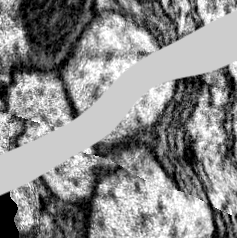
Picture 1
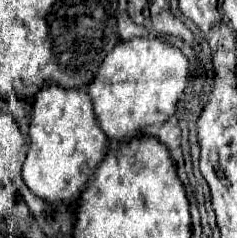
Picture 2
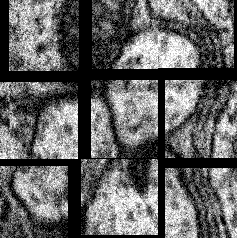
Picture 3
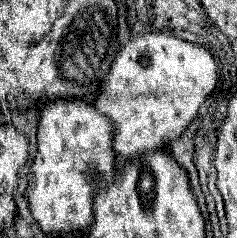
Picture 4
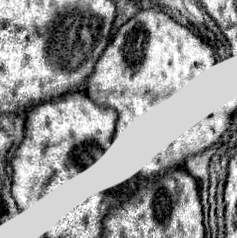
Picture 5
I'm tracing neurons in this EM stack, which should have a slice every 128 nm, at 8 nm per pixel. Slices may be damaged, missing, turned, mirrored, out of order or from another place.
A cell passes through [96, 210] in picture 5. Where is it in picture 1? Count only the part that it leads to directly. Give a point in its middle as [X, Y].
[39, 110]

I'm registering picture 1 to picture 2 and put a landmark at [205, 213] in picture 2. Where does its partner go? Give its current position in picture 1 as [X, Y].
[234, 229]

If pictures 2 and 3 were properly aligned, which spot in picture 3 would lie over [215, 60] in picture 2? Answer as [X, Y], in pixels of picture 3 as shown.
[211, 48]

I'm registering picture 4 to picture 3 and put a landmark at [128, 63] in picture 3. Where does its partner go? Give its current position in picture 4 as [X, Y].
[117, 75]

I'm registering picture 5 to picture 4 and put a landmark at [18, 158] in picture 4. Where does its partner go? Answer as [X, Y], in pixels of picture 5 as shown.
[0, 148]

